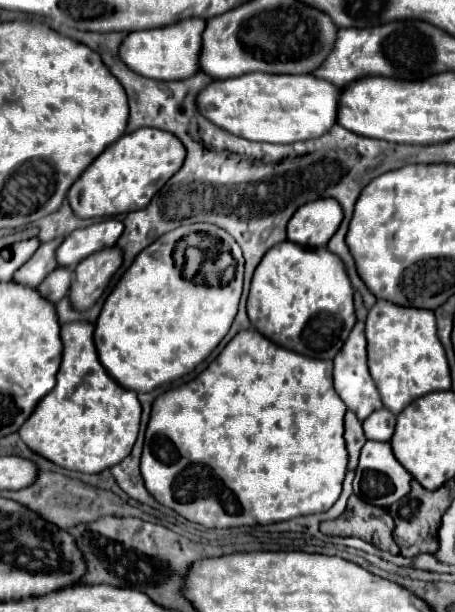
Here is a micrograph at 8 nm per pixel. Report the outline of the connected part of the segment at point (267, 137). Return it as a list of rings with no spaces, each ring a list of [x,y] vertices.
[[[251,72],[239,78],[213,80],[197,94],[197,106],[205,118],[231,134],[253,140],[291,144],[319,138],[337,122],[337,100],[341,88],[313,74],[263,74]]]

